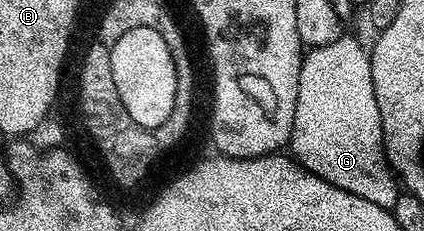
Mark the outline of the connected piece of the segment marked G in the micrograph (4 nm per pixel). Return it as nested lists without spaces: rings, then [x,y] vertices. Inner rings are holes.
[[[342,35],[326,47],[305,52],[298,79],[298,103],[294,111],[290,153],[314,175],[326,179],[342,191],[350,191],[350,195],[362,195],[362,199],[370,199],[370,203],[378,203],[378,207],[391,209],[400,198],[402,189],[384,148],[382,115],[374,95],[372,59],[369,50],[363,49],[354,38]]]

